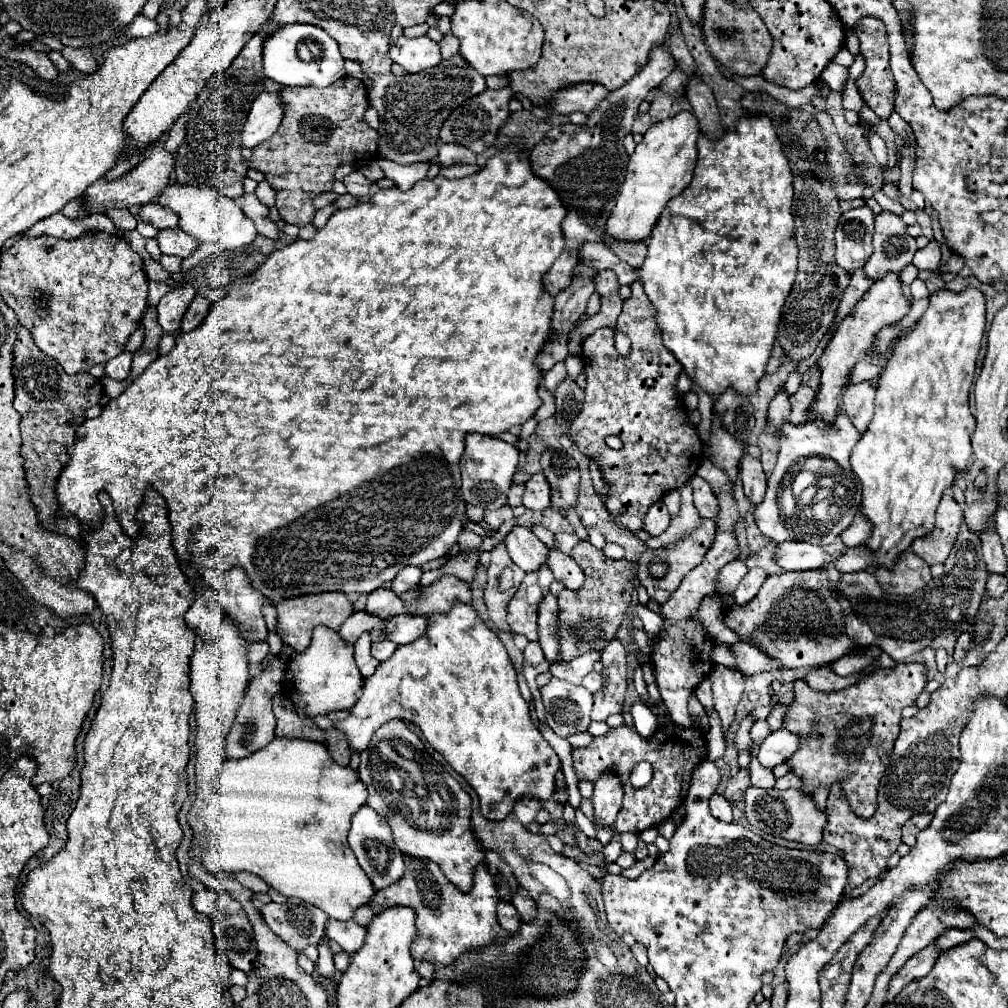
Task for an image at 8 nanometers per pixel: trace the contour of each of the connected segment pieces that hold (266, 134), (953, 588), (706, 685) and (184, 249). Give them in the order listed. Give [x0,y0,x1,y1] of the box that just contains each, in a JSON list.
[[241,91,283,147],[837,523,987,653],[694,678,714,711],[157,229,199,259]]

